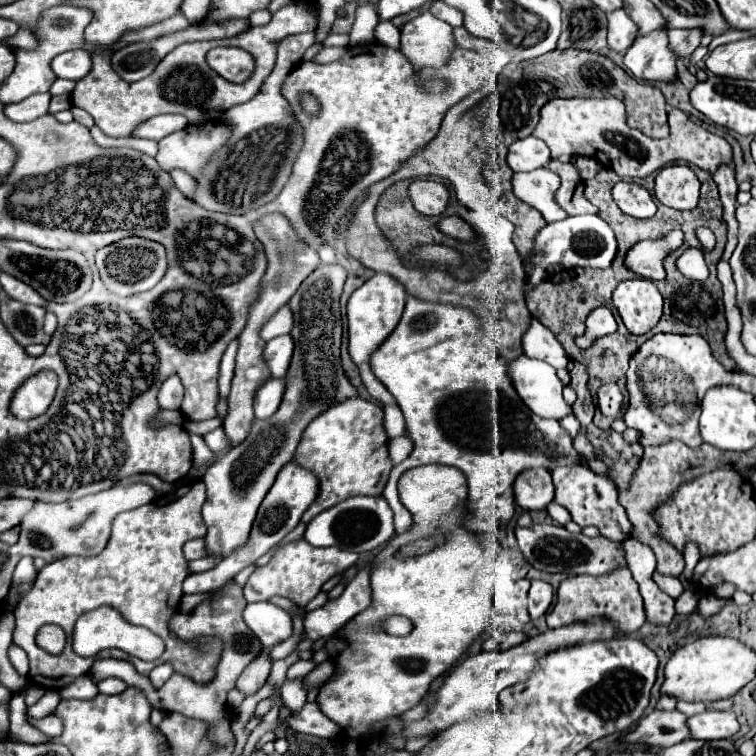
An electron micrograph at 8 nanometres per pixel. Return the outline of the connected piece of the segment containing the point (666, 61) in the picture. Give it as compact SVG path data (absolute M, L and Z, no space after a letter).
M657 30L645 36L637 36L627 48L623 64L637 80L665 80L671 82L677 74L677 58L667 48L667 32Z

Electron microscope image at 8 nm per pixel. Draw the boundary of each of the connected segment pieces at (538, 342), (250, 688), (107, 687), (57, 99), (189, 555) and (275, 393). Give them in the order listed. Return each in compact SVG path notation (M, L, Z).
M535 318L533 320L533 326L529 328L529 332L525 332L523 336L523 348L525 348L525 354L529 358L535 358L535 360L543 360L547 364L551 364L553 368L565 368L569 358L561 346L561 342L553 336L551 330L547 330L543 324L539 324Z
M261 650L261 656L257 656L257 658L243 670L243 674L239 676L237 688L243 690L247 696L249 696L249 694L255 694L255 692L265 684L267 676L269 676L269 670L271 670L269 654L267 654L267 650Z
M103 678L103 680L97 682L97 688L99 688L101 694L117 694L117 692L125 690L127 684L119 678Z
M53 96L51 98L51 106L49 106L49 112L55 114L59 110L69 110L71 108L71 100L69 96Z
M197 538L197 540L189 540L183 546L183 554L187 560L195 560L195 558L205 558L205 540Z
M271 378L267 380L255 396L255 418L269 418L277 412L285 392L285 378Z

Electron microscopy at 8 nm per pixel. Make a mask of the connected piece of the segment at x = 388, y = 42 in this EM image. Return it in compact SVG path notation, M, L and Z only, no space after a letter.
M379 22L374 30L377 42L394 49L400 49L400 29L391 22Z

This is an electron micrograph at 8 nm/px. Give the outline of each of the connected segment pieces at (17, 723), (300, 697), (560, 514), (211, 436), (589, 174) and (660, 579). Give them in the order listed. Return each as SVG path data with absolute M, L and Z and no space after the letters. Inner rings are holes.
M25 684L25 688L21 688L19 692L13 694L11 698L11 728L9 734L15 738L15 742L25 742L25 744L39 744L39 742L51 742L51 738L47 738L43 732L39 732L37 728L27 724L27 716L25 716L25 694L29 690L31 684Z
M285 680L285 684L281 686L281 698L283 704L291 710L291 714L299 714L299 710L305 704L305 690L303 690L303 682L301 680Z
M555 502L547 508L547 512L549 512L549 516L555 520L555 522L559 522L561 526L565 526L569 520L571 520L571 516L569 516L569 512L565 510L565 508L561 508L561 506L557 506Z
M217 428L217 430L213 430L213 432L207 432L205 436L203 436L203 440L205 440L205 444L215 452L215 454L223 454L225 450L227 450L227 440L225 440L225 432L221 430L221 428Z
M577 156L574 161L574 165L579 168L579 172L581 172L581 178L583 180L589 180L589 178L593 178L603 165L597 160L593 160L593 158L585 158L585 156Z
M653 572L653 582L655 582L665 594L669 594L671 598L677 598L677 596L685 590L683 584L679 582L679 578L665 576L665 574L659 574L659 572Z

